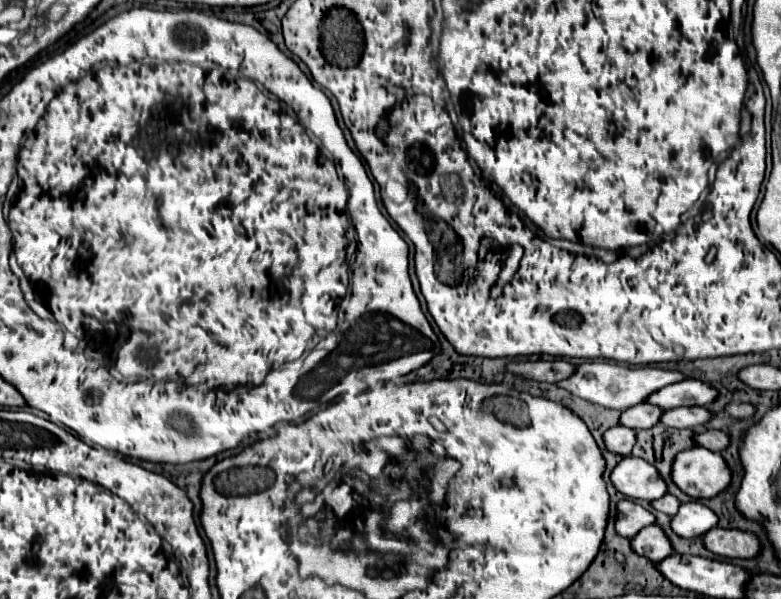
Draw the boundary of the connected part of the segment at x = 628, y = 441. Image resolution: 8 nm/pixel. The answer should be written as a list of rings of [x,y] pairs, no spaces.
[[[614,426],[604,434],[604,442],[610,452],[620,454],[620,456],[628,456],[636,444],[636,430]]]

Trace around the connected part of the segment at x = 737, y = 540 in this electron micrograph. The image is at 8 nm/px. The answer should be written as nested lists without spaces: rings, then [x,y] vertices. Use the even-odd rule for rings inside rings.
[[[712,528],[704,534],[704,544],[710,552],[726,558],[756,558],[762,552],[762,542],[754,532]]]

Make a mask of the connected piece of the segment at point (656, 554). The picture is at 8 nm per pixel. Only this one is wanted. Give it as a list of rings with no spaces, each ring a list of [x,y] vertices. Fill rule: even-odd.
[[[658,524],[648,526],[648,528],[642,528],[638,532],[638,536],[632,538],[632,546],[634,546],[634,550],[638,554],[650,558],[652,562],[664,560],[666,556],[672,556],[674,554],[674,548],[672,548],[670,538],[666,536],[666,532]]]

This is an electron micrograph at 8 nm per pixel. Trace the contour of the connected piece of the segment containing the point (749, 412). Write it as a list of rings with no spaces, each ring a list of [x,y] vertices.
[[[732,402],[732,404],[726,406],[726,410],[734,418],[752,418],[756,414],[756,408],[752,404],[736,404],[736,402]]]

